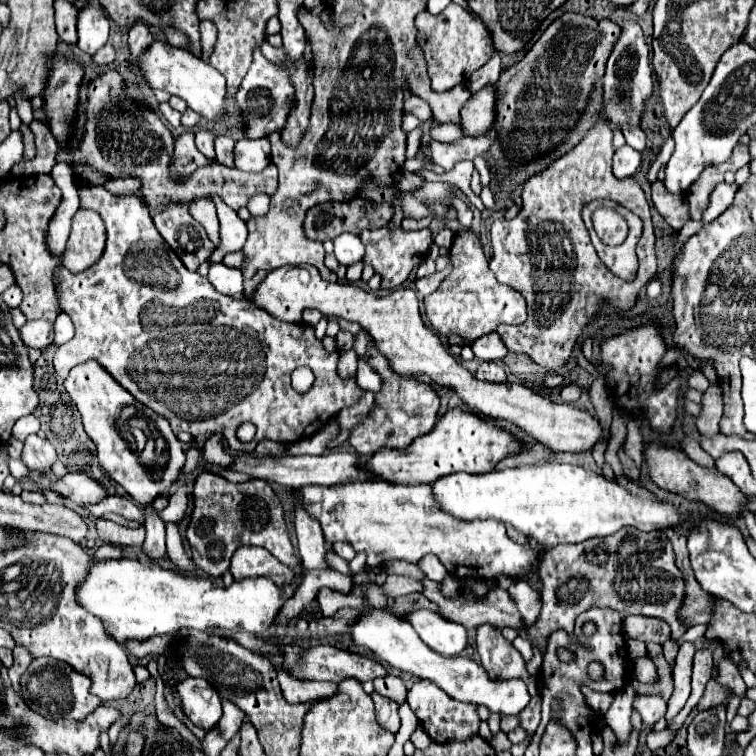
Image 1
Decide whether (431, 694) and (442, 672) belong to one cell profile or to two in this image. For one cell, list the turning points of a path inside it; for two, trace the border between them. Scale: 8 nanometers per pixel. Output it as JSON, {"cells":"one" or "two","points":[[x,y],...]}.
{"cells":"two","points":[[415,678],[430,679],[441,689],[444,689],[453,699],[464,701],[465,703],[474,703],[478,706]]}

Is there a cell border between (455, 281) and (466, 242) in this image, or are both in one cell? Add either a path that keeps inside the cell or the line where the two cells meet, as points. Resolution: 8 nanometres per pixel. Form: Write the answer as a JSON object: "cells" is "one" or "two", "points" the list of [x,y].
{"cells":"one","points":[[472,264]]}

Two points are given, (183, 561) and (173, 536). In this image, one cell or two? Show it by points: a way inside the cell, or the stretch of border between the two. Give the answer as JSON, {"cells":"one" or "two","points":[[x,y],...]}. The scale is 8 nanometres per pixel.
{"cells":"one","points":[[175,549]]}

